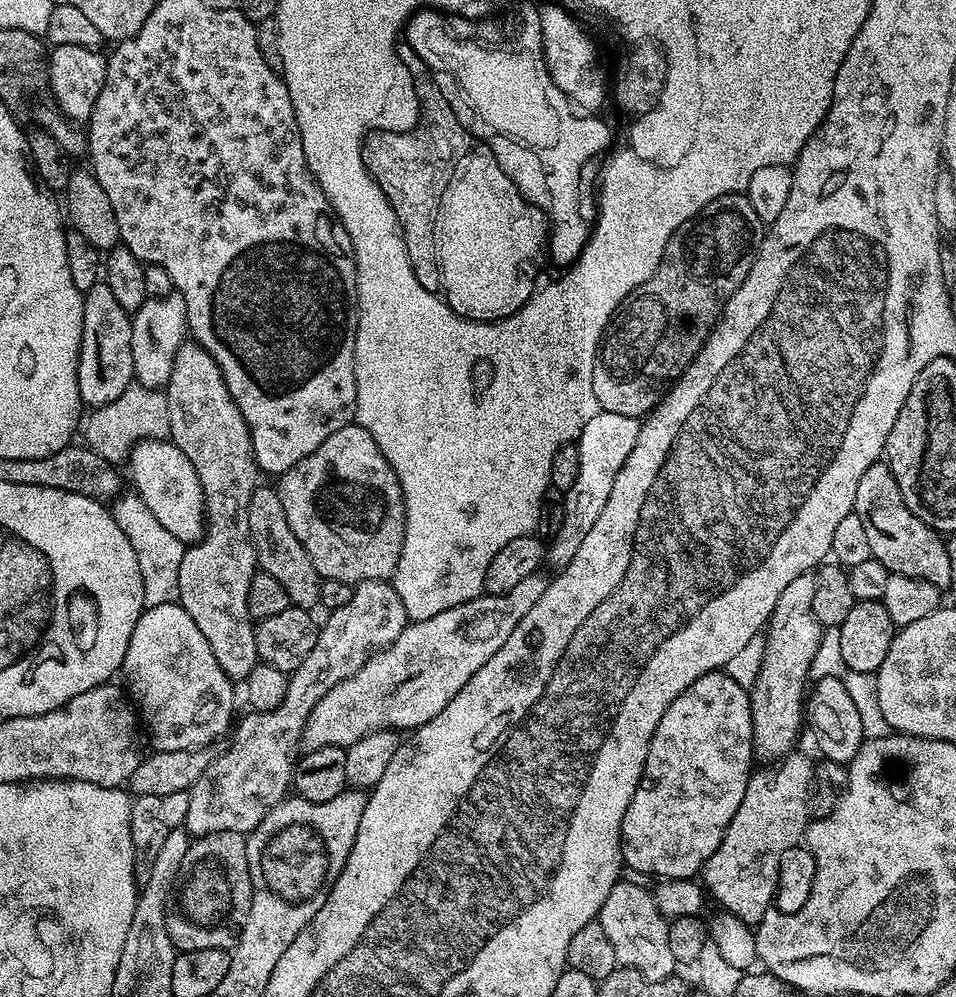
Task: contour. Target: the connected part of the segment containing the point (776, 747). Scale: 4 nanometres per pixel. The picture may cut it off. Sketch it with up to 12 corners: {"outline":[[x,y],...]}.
{"outline":[[815,571],[789,582],[750,689],[752,750],[797,747],[822,631]]}

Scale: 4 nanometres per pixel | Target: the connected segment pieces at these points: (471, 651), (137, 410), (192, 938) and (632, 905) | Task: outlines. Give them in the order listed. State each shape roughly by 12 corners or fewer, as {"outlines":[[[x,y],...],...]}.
{"outlines":[[[535,572],[409,622],[310,710],[299,747],[421,728],[546,594]],[[134,382],[91,409],[83,443],[109,464],[168,436],[168,397]],[[243,832],[189,843],[166,930],[231,949],[252,905]],[[621,879],[598,922],[617,965],[677,971],[669,921],[648,888]]]}

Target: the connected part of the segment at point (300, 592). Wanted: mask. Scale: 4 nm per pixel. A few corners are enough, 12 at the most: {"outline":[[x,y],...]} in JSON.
{"outline":[[275,487],[250,494],[259,571],[289,605],[319,605],[322,577],[290,530]]}

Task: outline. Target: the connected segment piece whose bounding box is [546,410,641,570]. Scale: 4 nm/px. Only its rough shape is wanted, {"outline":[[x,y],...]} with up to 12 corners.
{"outline":[[600,411],[578,441],[578,479],[546,544],[547,567],[578,554],[641,421]]}

